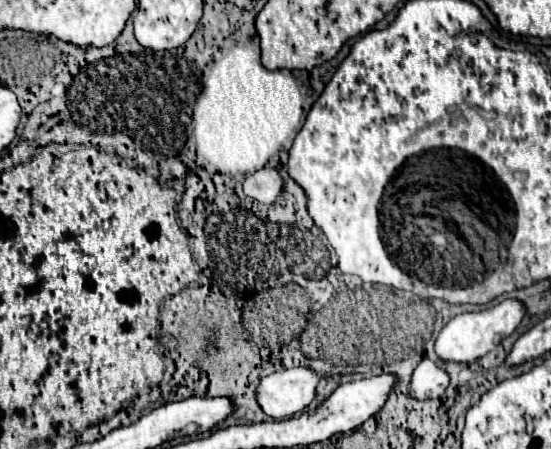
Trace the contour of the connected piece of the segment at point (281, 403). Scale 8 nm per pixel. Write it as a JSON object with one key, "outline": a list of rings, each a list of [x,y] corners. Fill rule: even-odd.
{"outline":[[[309,366],[269,374],[257,388],[257,402],[275,420],[303,412],[315,398],[319,374]]]}

